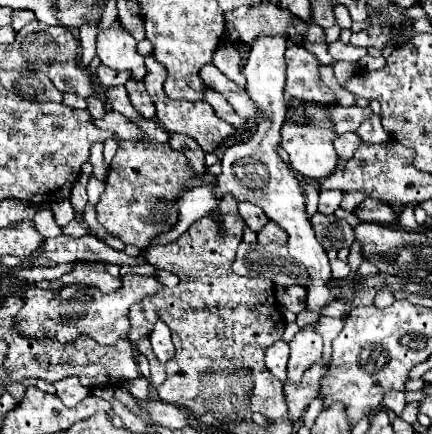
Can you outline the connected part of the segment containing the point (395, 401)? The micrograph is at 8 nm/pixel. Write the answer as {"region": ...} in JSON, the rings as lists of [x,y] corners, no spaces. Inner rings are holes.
{"region":[[[388,391],[388,395],[384,395],[384,401],[382,405],[386,409],[392,409],[396,415],[402,415],[402,409],[404,409],[404,391]]]}

